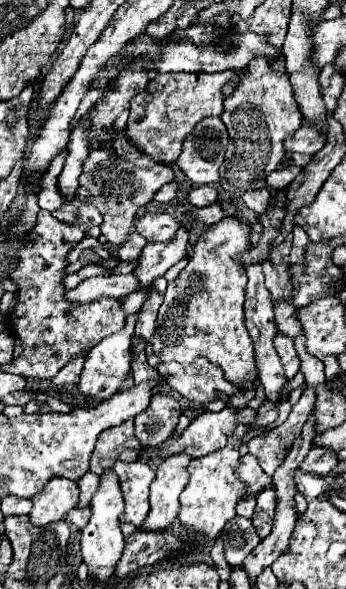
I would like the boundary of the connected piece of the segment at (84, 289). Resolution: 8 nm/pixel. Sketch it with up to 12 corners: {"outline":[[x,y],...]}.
{"outline":[[94,276],[66,290],[70,302],[120,298],[140,284],[128,276]]}

